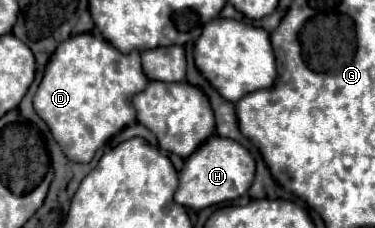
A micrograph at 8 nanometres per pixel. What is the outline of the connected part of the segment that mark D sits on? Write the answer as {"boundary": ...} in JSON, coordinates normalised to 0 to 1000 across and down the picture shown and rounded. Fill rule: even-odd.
{"boundary":[[[211,145],[189,154],[179,180],[168,180],[152,215],[147,241],[136,241],[120,329],[104,364],[104,390],[88,425],[88,461],[99,504],[131,548],[147,618],[168,654],[168,671],[211,715],[237,715],[264,645],[275,645],[307,583],[317,583],[328,557],[360,539],[360,478],[355,478],[355,417],[381,399],[381,382],[397,364],[392,329],[381,320],[376,294],[376,250],[371,224],[349,232],[323,232],[317,215],[296,206],[264,145]]]}

